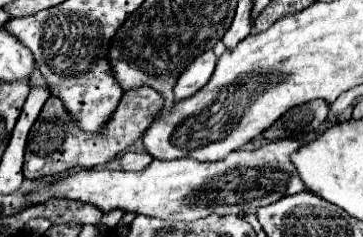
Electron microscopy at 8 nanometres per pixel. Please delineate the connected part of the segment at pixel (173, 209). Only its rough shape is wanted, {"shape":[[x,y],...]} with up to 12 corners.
{"shape":[[273,140],[217,162],[79,170],[29,192],[161,220],[251,214],[303,192]]}

